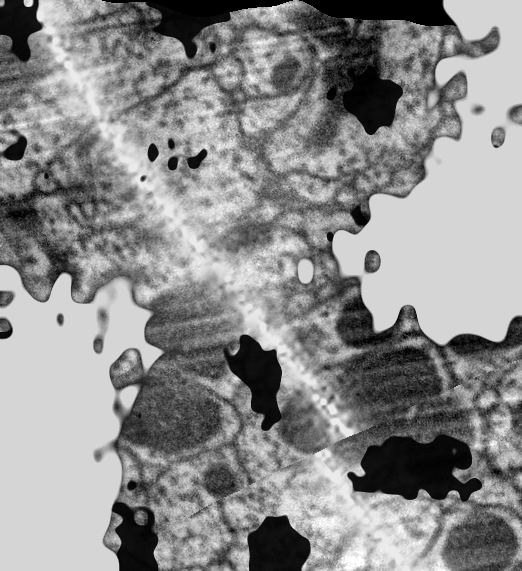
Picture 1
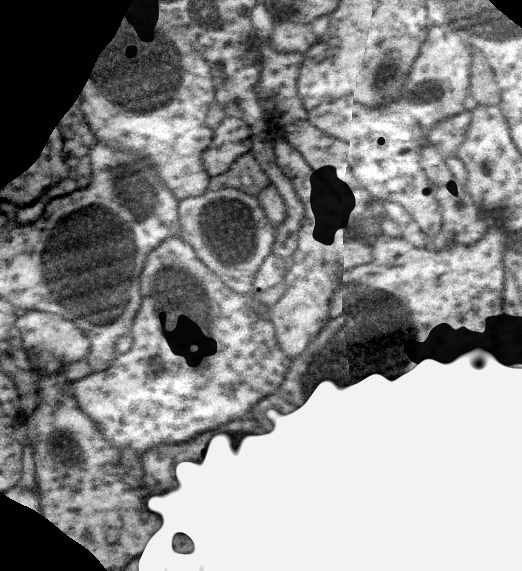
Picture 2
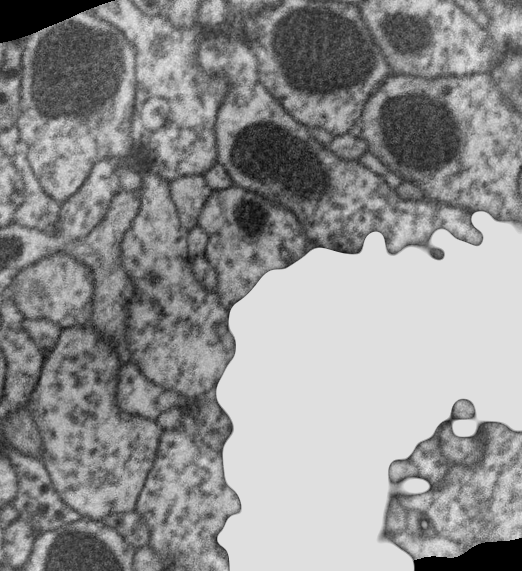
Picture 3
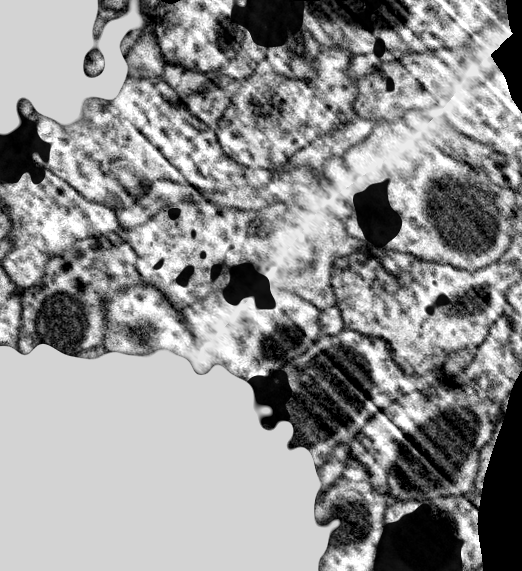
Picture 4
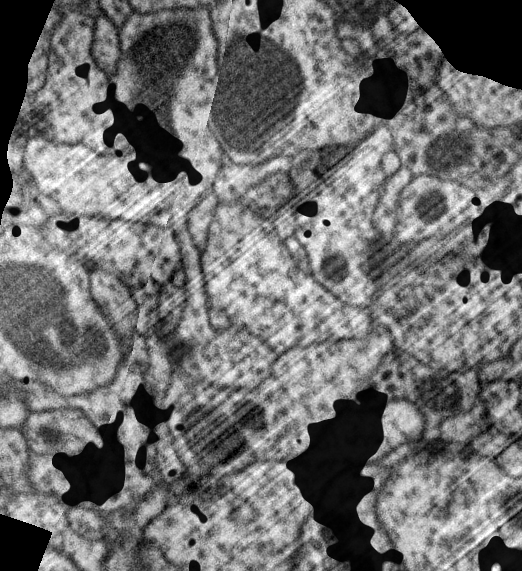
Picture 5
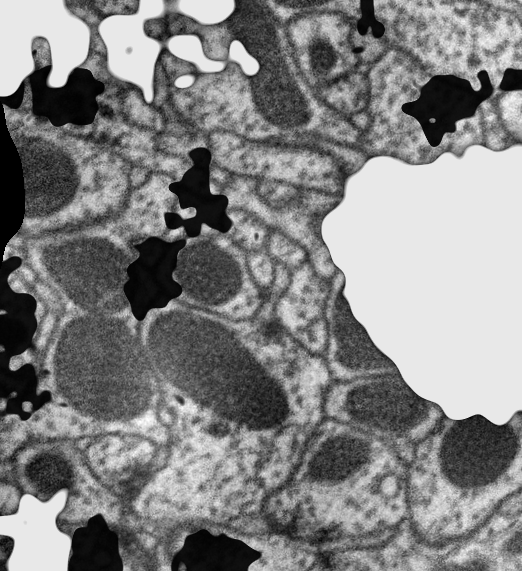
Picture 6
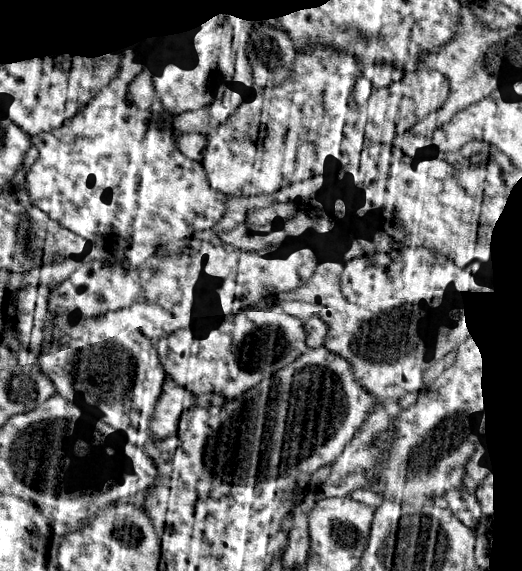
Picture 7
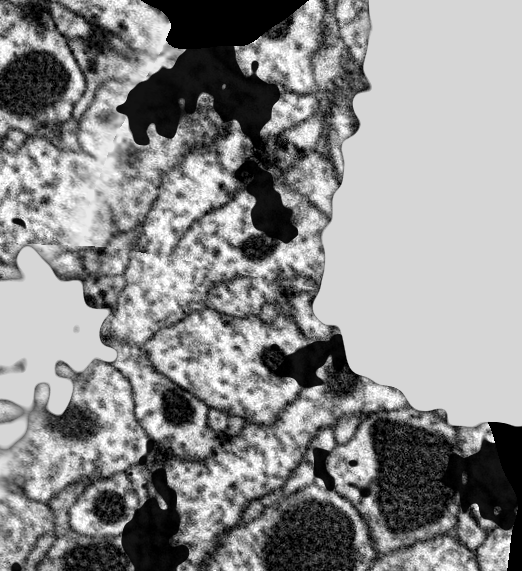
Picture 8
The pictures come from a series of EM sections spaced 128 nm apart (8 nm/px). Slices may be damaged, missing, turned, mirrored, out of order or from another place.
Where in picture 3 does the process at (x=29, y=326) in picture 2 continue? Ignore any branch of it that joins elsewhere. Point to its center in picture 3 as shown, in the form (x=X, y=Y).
(x=457, y=138)

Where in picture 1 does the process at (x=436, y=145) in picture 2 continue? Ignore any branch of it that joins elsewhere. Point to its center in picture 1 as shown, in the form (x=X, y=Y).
(x=259, y=117)

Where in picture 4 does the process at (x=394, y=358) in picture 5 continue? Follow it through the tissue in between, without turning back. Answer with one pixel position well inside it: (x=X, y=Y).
(x=63, y=315)

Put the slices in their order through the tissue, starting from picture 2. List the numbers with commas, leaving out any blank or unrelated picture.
2, 6, 1, 7, 4, 3, 8, 5

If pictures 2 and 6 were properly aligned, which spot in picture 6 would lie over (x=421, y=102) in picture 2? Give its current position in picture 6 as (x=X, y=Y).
(x=318, y=92)

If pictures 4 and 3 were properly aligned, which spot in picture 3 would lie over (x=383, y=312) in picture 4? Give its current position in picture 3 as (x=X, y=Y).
(x=192, y=125)

